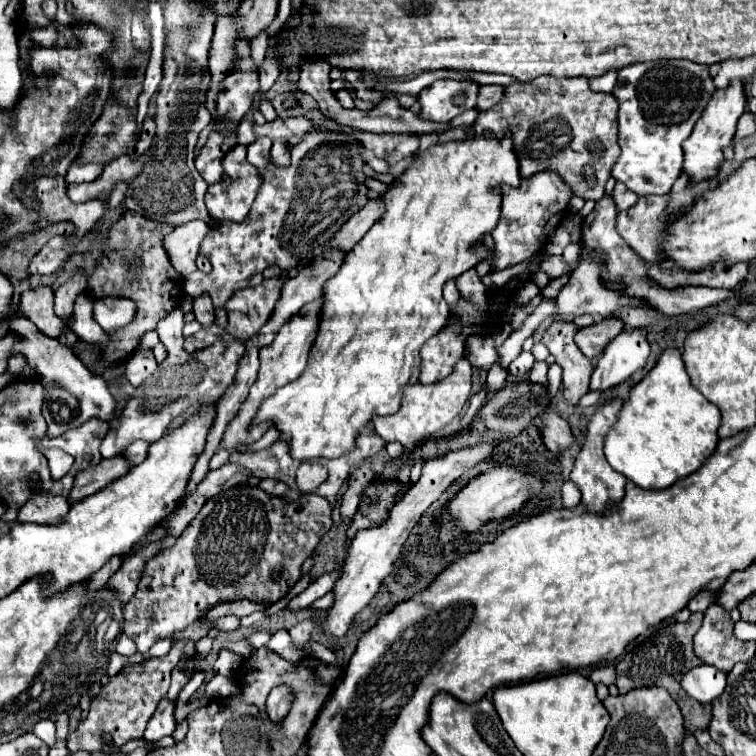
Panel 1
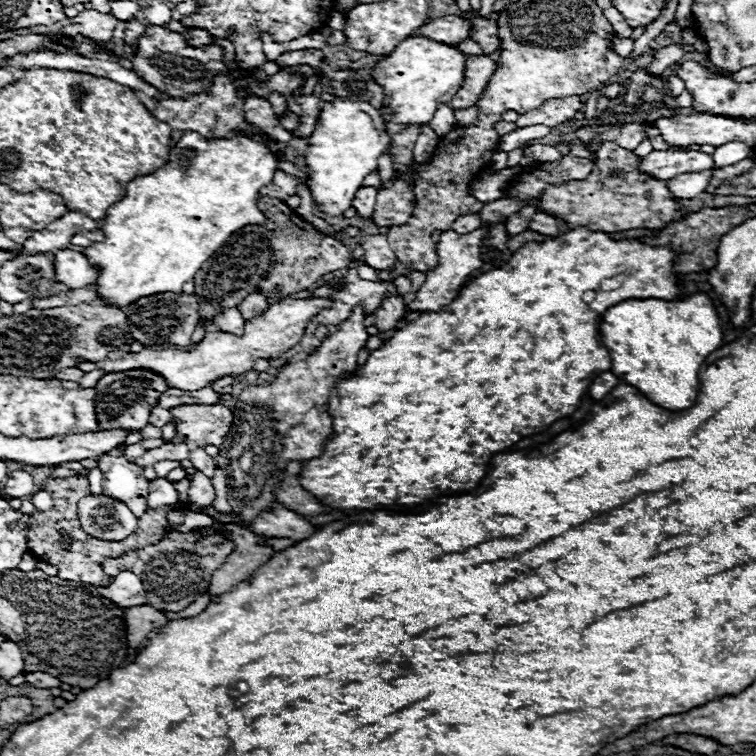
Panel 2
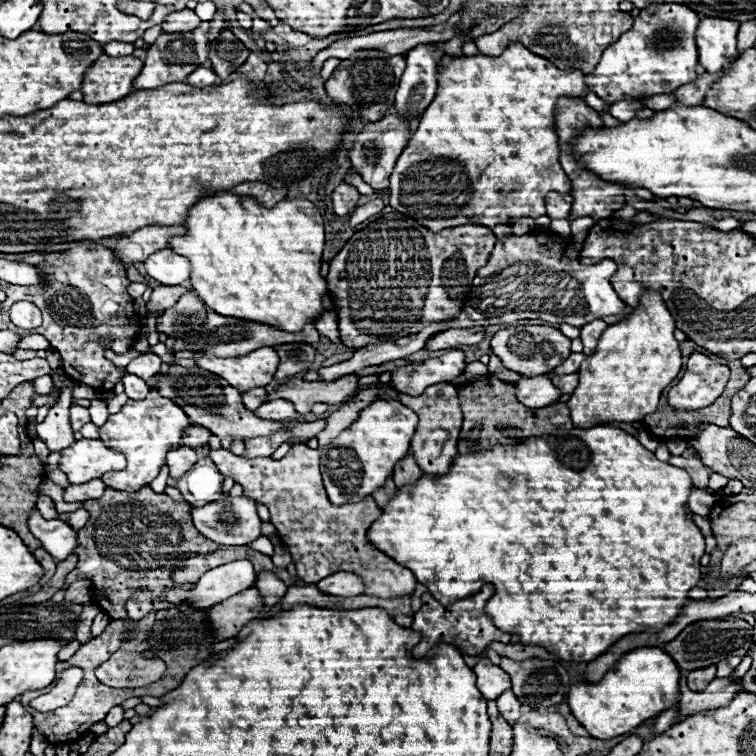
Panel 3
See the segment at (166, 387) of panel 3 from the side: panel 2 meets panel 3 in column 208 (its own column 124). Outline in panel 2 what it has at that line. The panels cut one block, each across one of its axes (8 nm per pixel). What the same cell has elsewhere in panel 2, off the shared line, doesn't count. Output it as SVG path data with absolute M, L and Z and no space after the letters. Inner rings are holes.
M118 372L102 376L96 390L96 420L100 430L128 430L138 432L148 424L150 410L156 406L160 390L166 390L162 376L150 376L150 372Z

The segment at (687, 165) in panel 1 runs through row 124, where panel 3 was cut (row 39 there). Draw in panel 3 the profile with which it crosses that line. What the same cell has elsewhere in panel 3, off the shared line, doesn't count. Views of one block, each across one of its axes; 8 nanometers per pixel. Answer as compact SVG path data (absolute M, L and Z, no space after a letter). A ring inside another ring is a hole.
M700 20L700 28L696 30L696 46L698 62L706 68L706 72L720 72L728 62L734 62L738 58L736 34L738 24L734 20Z

